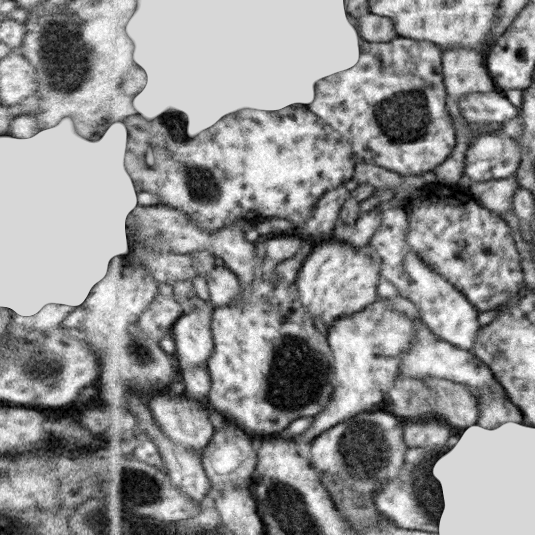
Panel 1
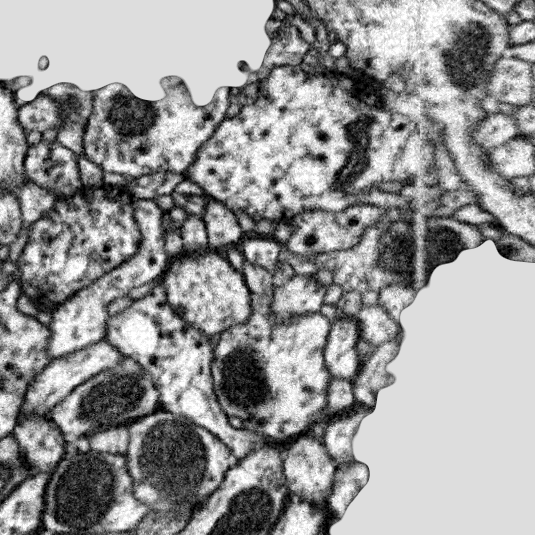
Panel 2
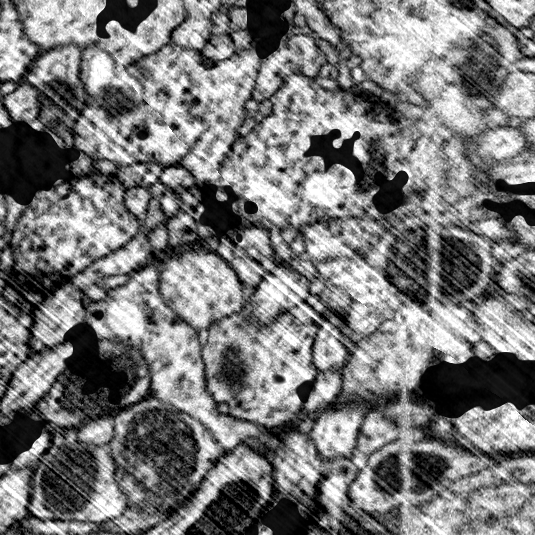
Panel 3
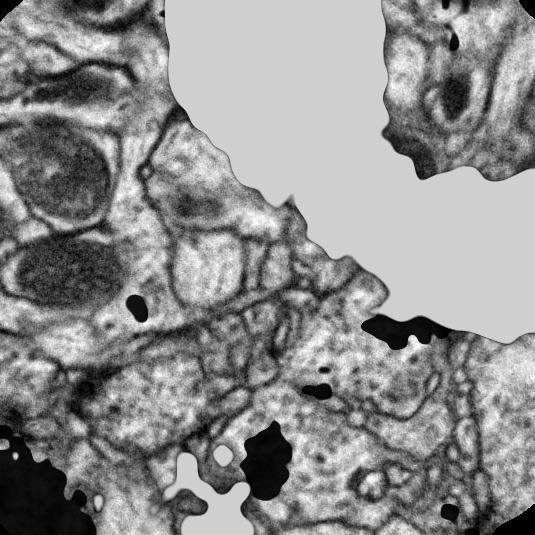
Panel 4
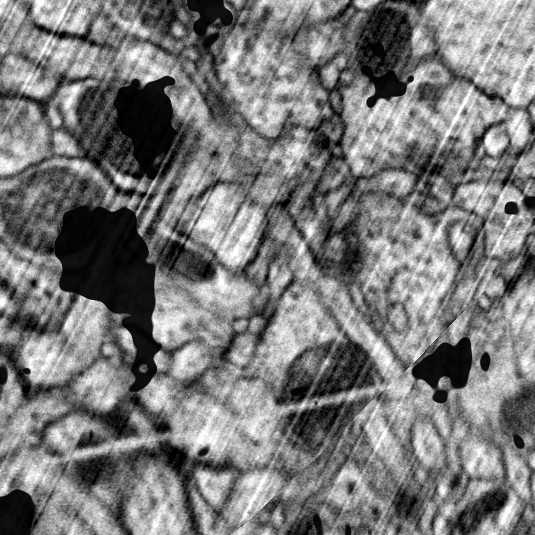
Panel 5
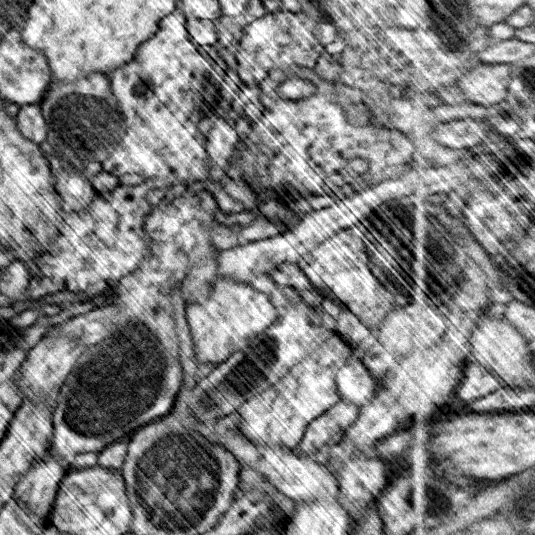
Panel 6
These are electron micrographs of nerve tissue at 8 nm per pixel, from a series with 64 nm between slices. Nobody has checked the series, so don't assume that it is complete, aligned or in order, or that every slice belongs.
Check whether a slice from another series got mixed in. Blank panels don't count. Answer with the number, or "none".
none

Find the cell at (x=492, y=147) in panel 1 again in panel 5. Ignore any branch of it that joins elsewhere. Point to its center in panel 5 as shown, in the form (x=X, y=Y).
(x=319, y=43)

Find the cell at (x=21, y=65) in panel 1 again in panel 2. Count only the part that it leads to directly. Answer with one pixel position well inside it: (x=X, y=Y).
(x=509, y=83)

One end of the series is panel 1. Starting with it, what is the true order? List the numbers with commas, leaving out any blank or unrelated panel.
1, 2, 3, 4, 5, 6

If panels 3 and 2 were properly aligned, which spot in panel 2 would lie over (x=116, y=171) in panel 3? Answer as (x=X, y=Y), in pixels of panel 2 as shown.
(x=130, y=184)

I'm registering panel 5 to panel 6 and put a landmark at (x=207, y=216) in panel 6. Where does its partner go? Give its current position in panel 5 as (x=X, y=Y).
(x=317, y=185)

